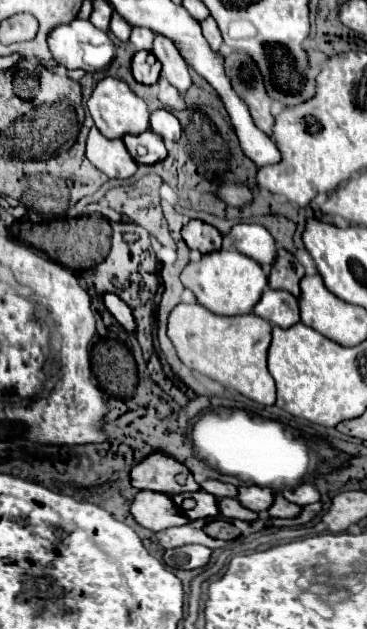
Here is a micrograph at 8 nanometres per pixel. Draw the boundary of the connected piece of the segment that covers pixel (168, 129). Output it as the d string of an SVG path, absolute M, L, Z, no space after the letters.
M164 109L152 113L152 117L150 117L150 129L156 135L160 135L164 141L178 141L180 133L182 133L182 127L180 127L178 119L172 113L164 111Z

